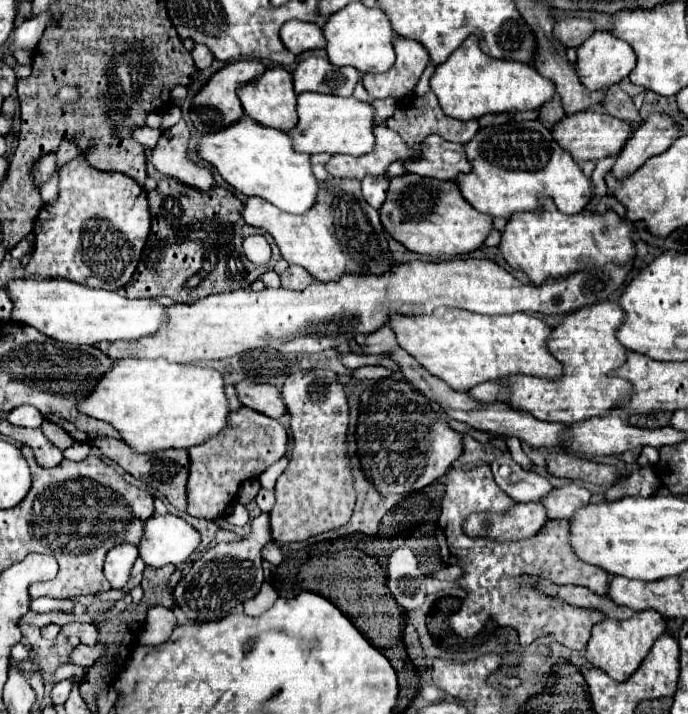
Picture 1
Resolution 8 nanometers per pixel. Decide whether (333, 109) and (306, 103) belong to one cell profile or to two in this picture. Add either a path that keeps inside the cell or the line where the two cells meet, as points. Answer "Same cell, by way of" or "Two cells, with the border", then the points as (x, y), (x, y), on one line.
Same cell, by way of (320, 108)

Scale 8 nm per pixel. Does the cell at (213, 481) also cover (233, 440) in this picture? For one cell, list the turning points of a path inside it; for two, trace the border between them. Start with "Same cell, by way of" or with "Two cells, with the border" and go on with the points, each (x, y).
Same cell, by way of (222, 460)

